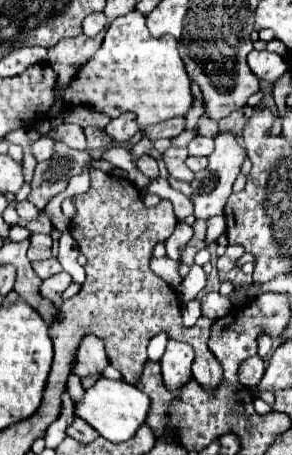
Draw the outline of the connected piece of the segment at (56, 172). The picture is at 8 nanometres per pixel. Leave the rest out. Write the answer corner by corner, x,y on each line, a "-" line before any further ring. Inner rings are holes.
55,143
55,147
57,147
55,157
51,161
37,163
35,175
31,181
31,193
27,199
39,211
45,209
45,205
67,187
67,183
73,175
79,175
85,169
85,165
93,161
91,155
89,157
85,155
85,159
83,159
81,153
71,151
65,145

